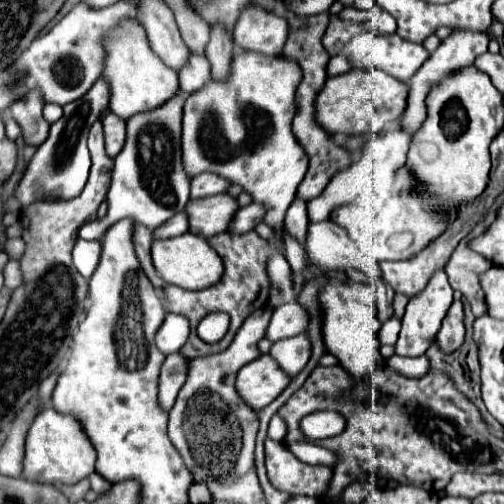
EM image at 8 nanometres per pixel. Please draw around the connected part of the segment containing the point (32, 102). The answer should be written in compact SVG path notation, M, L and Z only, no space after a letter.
M32 89L26 97L14 101L10 105L10 115L20 125L26 145L38 147L48 137L50 125L42 117L42 107L44 107L42 91L36 91L36 89Z

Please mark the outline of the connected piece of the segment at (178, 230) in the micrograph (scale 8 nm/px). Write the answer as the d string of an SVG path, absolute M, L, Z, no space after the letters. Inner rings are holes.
M178 213L174 215L174 219L170 219L170 223L166 223L166 227L158 227L158 231L154 231L156 239L166 239L166 237L176 237L188 231L188 215L186 213Z

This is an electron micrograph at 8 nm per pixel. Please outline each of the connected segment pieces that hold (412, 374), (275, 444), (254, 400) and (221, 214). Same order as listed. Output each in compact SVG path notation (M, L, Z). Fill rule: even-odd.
M394 354L386 363L400 374L410 378L420 378L428 373L430 369L429 359L426 355L410 358Z
M266 439L266 473L278 491L316 499L328 491L332 479L332 469L302 463L284 443L272 439Z
M260 355L256 361L238 371L236 389L252 409L260 411L270 405L288 383L290 375L286 375L286 371L282 371L270 355Z
M222 193L210 199L190 201L186 213L190 215L190 231L202 237L214 237L226 233L236 211L238 211L236 197Z

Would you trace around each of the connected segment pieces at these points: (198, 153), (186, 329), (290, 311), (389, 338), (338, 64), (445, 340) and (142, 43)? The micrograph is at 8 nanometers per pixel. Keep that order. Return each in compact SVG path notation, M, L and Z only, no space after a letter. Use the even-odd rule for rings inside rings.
M240 51L238 55L234 55L234 63L232 63L232 73L230 73L230 79L224 79L222 83L216 83L214 79L210 79L206 83L204 89L192 93L186 103L184 103L184 109L182 109L182 163L184 163L184 171L188 175L188 179L194 179L196 175L200 173L218 173L222 175L224 179L230 179L234 185L242 185L252 197L256 203L266 203L268 207L268 213L264 217L264 223L270 225L272 229L276 231L284 231L284 217L286 217L286 211L288 207L292 205L294 197L296 197L296 189L298 185L302 183L306 171L308 171L308 155L306 151L302 149L302 145L298 143L298 139L294 137L292 133L292 117L294 117L294 111L296 111L296 105L294 105L294 93L296 93L296 87L302 79L302 71L298 71L298 65L290 63L286 57L266 57L262 53L252 53L252 51Z
M168 313L162 327L158 329L158 337L156 337L156 343L158 347L162 347L162 351L166 355L170 353L176 353L182 349L182 345L186 343L188 335L190 335L190 323L186 317L182 315L176 315L176 313Z
M286 303L274 309L266 337L270 337L276 343L280 339L304 333L306 327L308 327L308 311L298 303Z
M392 315L392 317L382 325L382 331L380 331L380 341L382 341L382 345L394 345L396 339L398 339L398 333L400 333L400 319Z
M340 53L340 55L332 57L332 59L330 59L330 63L328 63L328 75L330 75L330 77L342 75L342 73L346 73L346 71L350 71L350 69L352 69L350 59L348 59L344 53Z
M456 297L452 307L448 309L448 315L442 321L442 329L438 333L438 347L444 353L454 353L454 349L458 349L464 343L464 309L462 309L462 301Z
M128 19L126 23L120 23L114 31L110 31L110 37L106 39L104 47L108 55L102 77L110 83L110 111L120 119L128 121L138 113L154 111L178 95L178 73L170 71L150 49L146 31L138 21Z

